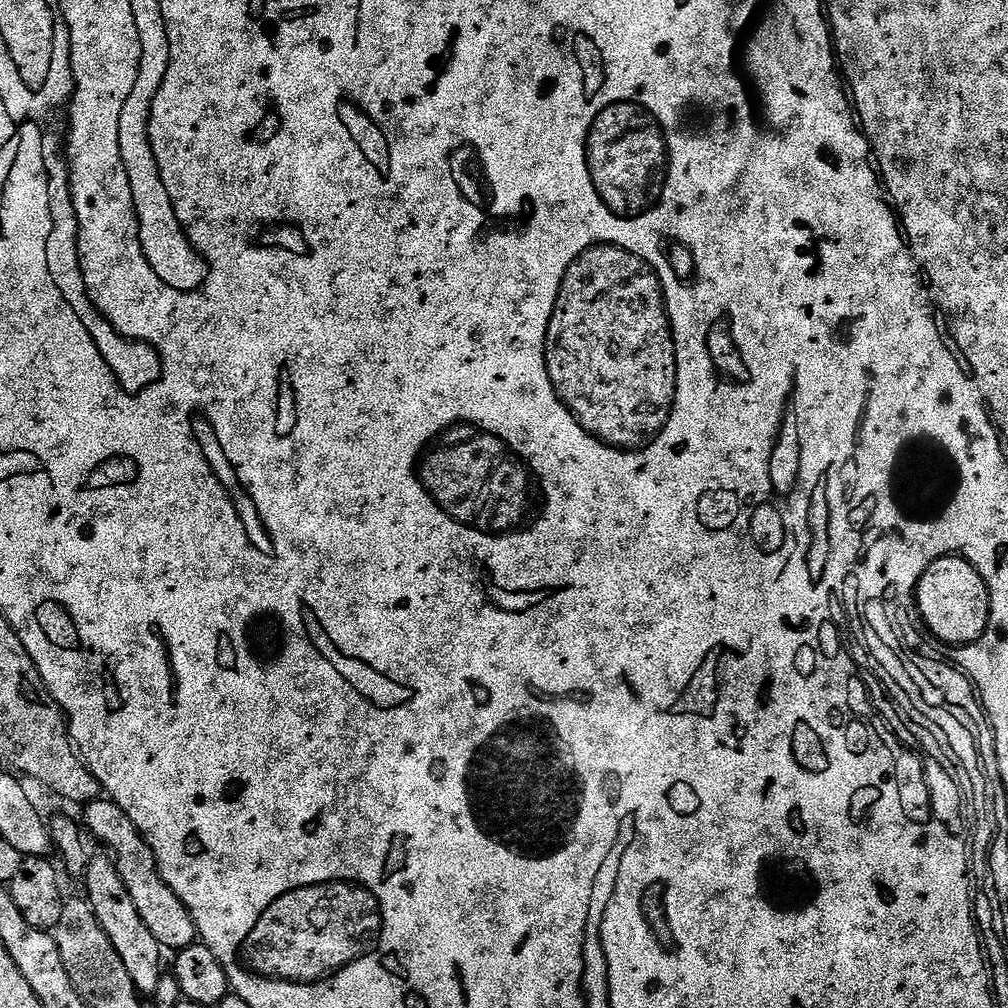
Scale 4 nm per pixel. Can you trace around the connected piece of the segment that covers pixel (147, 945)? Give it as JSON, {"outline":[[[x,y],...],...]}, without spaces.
{"outline":[[[95,853],[90,857],[84,875],[88,892],[86,900],[90,903],[99,926],[106,932],[108,938],[112,940],[114,948],[120,954],[139,994],[142,996],[155,995],[158,982],[164,975],[164,969],[162,969],[163,949],[157,939],[154,938],[154,934],[151,934],[146,924],[142,922],[141,914],[135,909],[130,892],[126,890],[125,883],[122,882],[122,878],[117,872],[116,864],[113,863],[109,855],[102,854],[97,855]]]}

